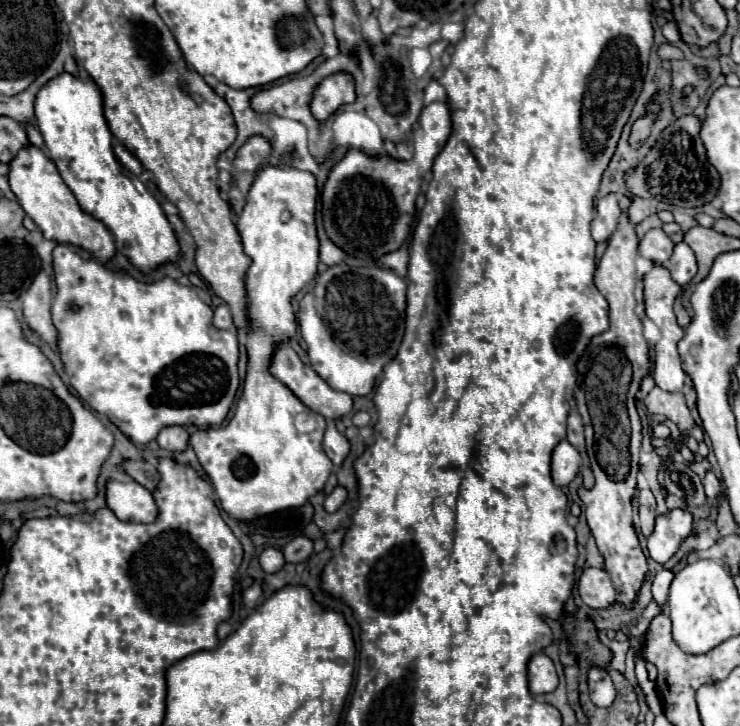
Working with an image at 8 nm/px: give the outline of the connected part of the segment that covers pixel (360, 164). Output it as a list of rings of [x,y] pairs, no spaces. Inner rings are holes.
[[[430,103],[422,109],[418,127],[412,131],[414,155],[408,161],[398,161],[388,155],[372,157],[364,151],[348,149],[330,169],[322,187],[322,225],[328,239],[346,255],[356,259],[380,259],[406,243],[416,221],[414,203],[424,175],[452,131],[448,111],[446,103]]]

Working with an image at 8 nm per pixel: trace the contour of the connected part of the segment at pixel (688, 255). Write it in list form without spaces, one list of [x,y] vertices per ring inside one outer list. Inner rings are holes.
[[[686,243],[674,245],[674,253],[668,261],[668,271],[678,285],[686,285],[696,275],[696,257],[694,251]]]

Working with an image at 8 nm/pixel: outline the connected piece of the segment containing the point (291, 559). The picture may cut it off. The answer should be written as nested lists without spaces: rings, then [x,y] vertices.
[[[304,535],[292,539],[284,549],[282,549],[284,557],[286,557],[286,563],[302,563],[308,559],[308,555],[312,553],[312,541]]]

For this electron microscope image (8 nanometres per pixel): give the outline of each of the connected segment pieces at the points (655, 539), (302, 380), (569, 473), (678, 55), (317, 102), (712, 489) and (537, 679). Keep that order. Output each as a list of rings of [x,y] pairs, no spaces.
[[[676,507],[668,509],[664,515],[656,517],[654,533],[648,537],[650,557],[664,565],[678,551],[680,543],[694,533],[694,517],[688,509]]]
[[[282,343],[278,347],[278,351],[274,353],[274,359],[270,363],[270,371],[272,375],[276,375],[288,389],[292,389],[292,393],[304,403],[308,405],[312,411],[324,415],[326,419],[340,419],[344,417],[346,413],[352,411],[352,397],[348,393],[342,393],[342,391],[334,391],[312,367],[306,367],[304,363],[300,363],[300,357],[296,355],[296,351],[288,345],[288,343]]]
[[[566,439],[552,453],[552,479],[558,487],[566,487],[580,471],[580,453]]]
[[[662,43],[662,45],[658,47],[658,57],[660,57],[660,59],[666,59],[666,61],[672,61],[683,59],[684,54],[678,47],[674,47],[674,45],[670,45],[670,43]]]
[[[336,73],[326,77],[314,91],[314,97],[310,101],[312,113],[318,121],[328,119],[340,105],[352,103],[356,99],[354,95],[354,81],[348,73]]]
[[[706,471],[706,475],[704,475],[704,489],[706,489],[706,495],[710,497],[710,499],[714,499],[716,495],[718,495],[718,491],[720,491],[720,479],[712,473],[712,471]]]
[[[536,653],[528,663],[528,681],[532,695],[552,693],[558,687],[558,675],[552,659],[544,653]]]

